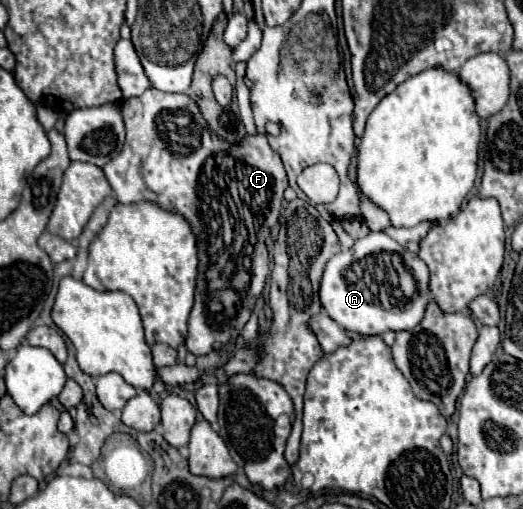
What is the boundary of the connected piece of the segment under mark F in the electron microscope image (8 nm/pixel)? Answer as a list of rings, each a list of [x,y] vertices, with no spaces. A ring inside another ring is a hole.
[[[149,88],[141,96],[121,100],[119,110],[125,122],[127,140],[121,154],[103,166],[117,202],[135,204],[147,200],[167,212],[181,214],[189,222],[197,242],[199,274],[185,346],[193,354],[209,354],[209,348],[233,354],[235,340],[245,328],[269,274],[269,252],[265,240],[279,220],[283,192],[287,188],[283,162],[279,154],[271,150],[263,134],[247,134],[237,144],[229,144],[213,134],[197,104],[187,94],[169,96],[169,92]]]

